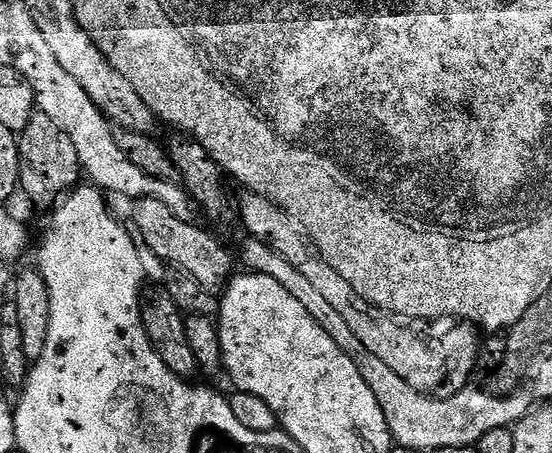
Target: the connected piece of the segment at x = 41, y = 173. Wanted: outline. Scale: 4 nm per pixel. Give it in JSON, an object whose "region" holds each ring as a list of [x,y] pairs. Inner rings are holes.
{"region":[[[36,113],[27,128],[18,136],[19,145],[19,187],[31,198],[35,207],[51,209],[64,197],[71,194],[81,183],[81,168],[77,145],[49,117]]]}

